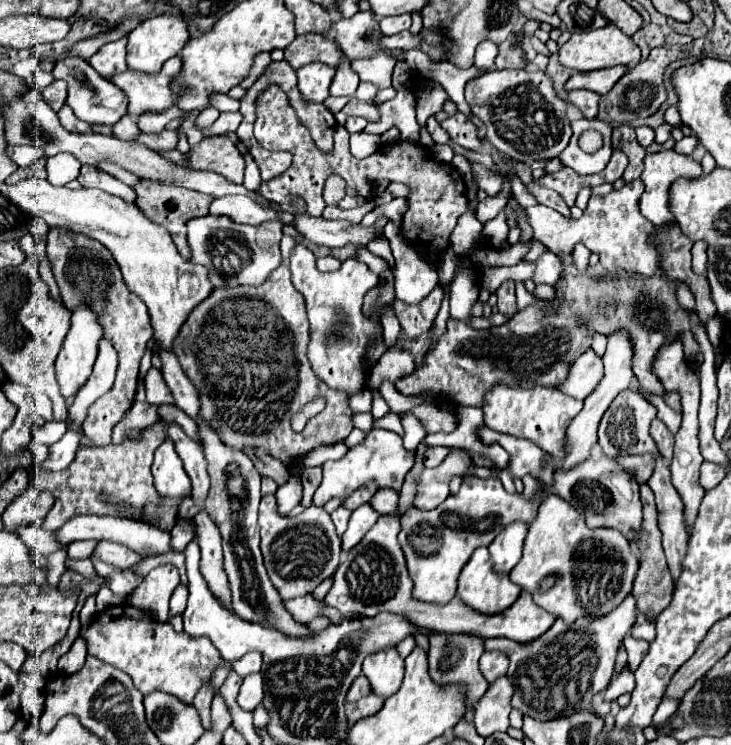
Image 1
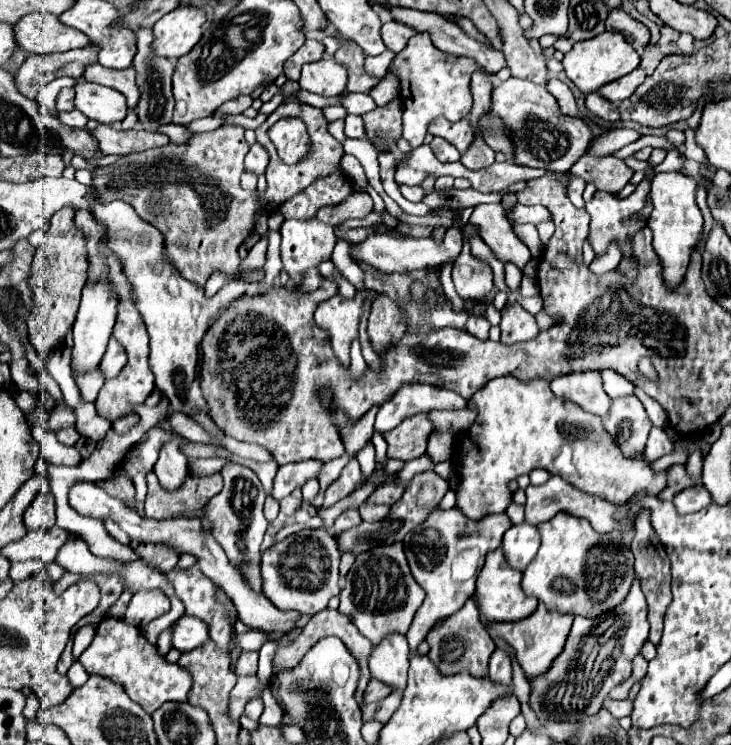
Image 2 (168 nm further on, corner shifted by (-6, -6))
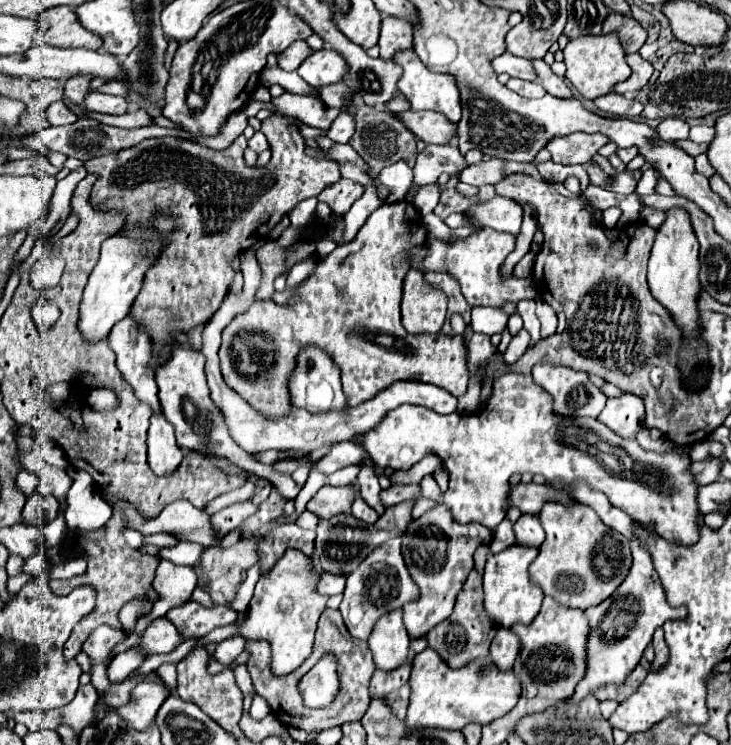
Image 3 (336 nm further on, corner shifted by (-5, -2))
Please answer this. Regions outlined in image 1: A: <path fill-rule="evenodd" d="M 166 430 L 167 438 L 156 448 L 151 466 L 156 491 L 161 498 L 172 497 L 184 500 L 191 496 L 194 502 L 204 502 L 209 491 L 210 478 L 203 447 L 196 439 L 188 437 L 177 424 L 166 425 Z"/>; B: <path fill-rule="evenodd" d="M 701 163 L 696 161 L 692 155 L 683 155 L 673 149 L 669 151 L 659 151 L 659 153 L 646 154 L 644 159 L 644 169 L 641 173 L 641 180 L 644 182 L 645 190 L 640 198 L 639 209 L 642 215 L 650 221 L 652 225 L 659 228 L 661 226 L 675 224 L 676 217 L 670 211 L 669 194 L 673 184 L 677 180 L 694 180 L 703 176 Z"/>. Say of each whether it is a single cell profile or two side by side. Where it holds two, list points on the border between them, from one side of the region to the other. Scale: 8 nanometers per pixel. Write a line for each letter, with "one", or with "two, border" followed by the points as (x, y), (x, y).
A: two, border (167, 438), (173, 442), (175, 453), (181, 460), (182, 467), (189, 478), (191, 495)
B: one

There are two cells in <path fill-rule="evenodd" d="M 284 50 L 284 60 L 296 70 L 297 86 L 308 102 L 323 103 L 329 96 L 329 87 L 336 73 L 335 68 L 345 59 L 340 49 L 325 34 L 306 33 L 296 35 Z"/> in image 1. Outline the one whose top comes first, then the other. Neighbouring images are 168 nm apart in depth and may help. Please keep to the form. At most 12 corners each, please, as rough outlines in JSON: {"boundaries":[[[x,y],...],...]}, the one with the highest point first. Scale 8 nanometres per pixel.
{"boundaries":[[[325,34],[296,35],[283,50],[294,70],[314,61],[337,68],[345,59]],[[318,61],[296,70],[306,101],[323,103],[335,67]]]}

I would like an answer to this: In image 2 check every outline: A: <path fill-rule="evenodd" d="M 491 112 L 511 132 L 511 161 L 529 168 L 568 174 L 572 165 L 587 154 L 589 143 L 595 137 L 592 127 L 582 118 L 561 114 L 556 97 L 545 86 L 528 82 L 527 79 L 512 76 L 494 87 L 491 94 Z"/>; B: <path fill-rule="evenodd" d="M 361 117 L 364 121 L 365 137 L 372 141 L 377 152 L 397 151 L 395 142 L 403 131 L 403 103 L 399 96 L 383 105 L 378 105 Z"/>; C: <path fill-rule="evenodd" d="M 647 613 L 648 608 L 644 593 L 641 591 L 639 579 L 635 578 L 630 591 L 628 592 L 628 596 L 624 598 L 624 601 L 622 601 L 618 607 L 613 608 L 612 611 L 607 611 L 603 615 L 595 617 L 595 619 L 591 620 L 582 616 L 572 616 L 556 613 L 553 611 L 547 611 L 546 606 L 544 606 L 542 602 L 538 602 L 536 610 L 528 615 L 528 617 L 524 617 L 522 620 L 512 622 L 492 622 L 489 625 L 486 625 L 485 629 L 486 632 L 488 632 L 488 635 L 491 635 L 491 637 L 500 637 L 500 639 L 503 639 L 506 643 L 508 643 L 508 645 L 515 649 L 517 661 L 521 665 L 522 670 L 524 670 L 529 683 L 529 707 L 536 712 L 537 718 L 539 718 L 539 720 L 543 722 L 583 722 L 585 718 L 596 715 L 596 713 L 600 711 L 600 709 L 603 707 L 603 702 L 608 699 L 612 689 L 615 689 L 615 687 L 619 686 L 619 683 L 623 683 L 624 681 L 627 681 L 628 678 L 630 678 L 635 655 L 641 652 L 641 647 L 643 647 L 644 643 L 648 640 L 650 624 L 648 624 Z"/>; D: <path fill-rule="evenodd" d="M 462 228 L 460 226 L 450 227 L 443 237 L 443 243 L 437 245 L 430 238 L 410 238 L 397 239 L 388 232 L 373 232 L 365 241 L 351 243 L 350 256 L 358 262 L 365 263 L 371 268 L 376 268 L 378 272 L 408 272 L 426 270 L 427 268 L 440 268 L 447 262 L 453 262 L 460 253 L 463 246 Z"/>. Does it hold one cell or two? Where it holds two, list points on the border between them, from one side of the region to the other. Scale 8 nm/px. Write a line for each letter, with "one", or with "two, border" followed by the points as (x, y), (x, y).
A: one
B: one
C: two, border (574, 616), (563, 647), (553, 659), (551, 665), (543, 673), (537, 674), (528, 680)
D: one

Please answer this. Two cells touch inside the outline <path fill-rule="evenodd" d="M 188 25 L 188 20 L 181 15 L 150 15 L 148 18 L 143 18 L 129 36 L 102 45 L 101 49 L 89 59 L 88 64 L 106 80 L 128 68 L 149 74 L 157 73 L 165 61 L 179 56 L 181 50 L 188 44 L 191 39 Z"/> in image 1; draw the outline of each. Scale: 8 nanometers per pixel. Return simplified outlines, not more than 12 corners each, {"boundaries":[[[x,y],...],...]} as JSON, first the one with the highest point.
{"boundaries":[[[150,15],[127,36],[127,66],[157,73],[188,44],[188,20]],[[127,36],[106,43],[88,64],[106,80],[126,71]]]}

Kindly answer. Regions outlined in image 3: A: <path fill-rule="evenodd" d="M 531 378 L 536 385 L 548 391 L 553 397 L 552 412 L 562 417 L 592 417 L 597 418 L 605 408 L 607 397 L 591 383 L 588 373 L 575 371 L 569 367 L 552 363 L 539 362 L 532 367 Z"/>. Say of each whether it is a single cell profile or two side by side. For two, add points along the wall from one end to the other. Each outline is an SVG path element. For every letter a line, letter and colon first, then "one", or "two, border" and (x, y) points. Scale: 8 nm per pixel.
A: one

